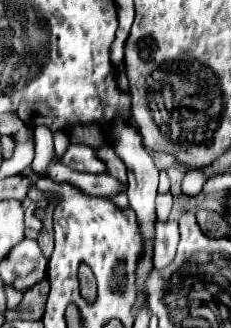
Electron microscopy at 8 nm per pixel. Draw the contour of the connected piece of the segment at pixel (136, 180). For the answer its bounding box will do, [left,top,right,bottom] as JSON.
[114,124,158,286]

